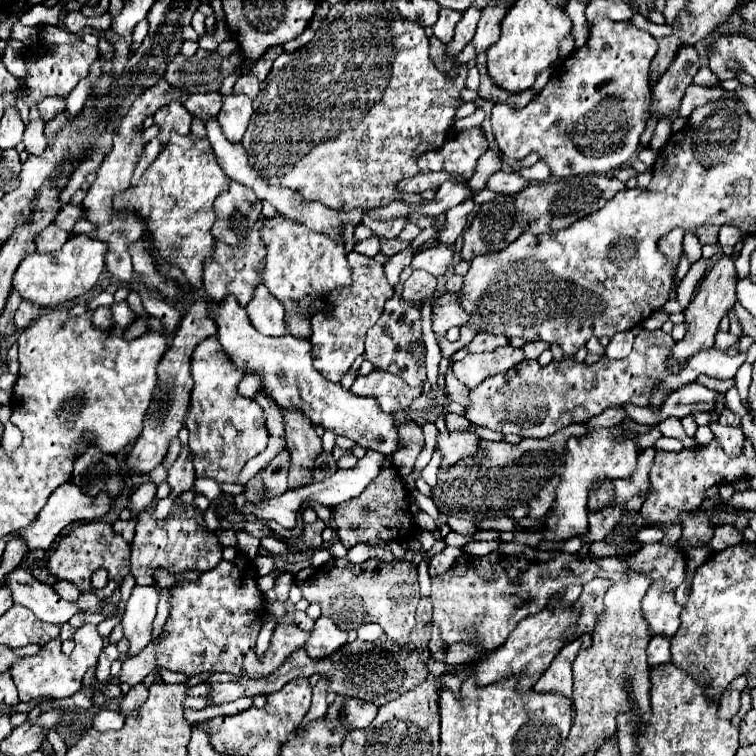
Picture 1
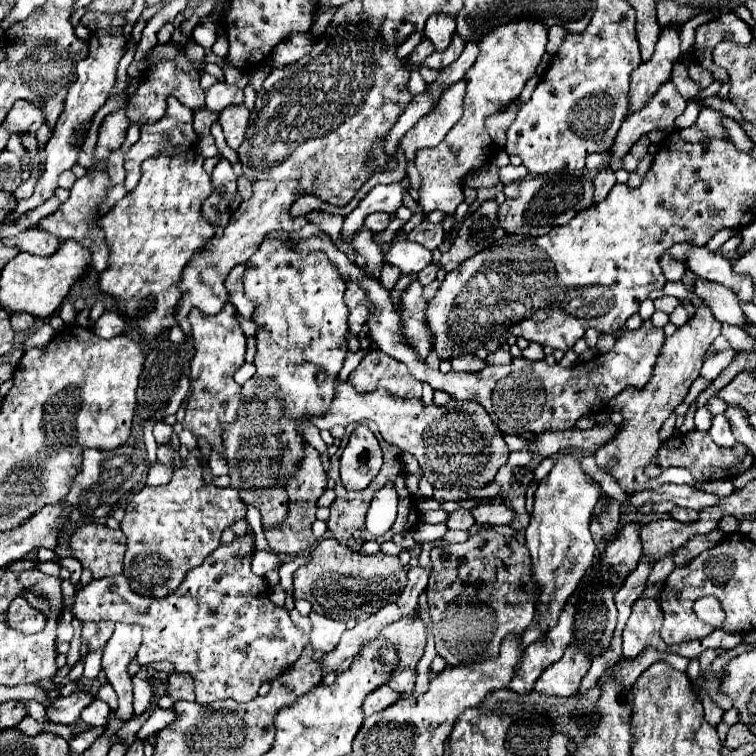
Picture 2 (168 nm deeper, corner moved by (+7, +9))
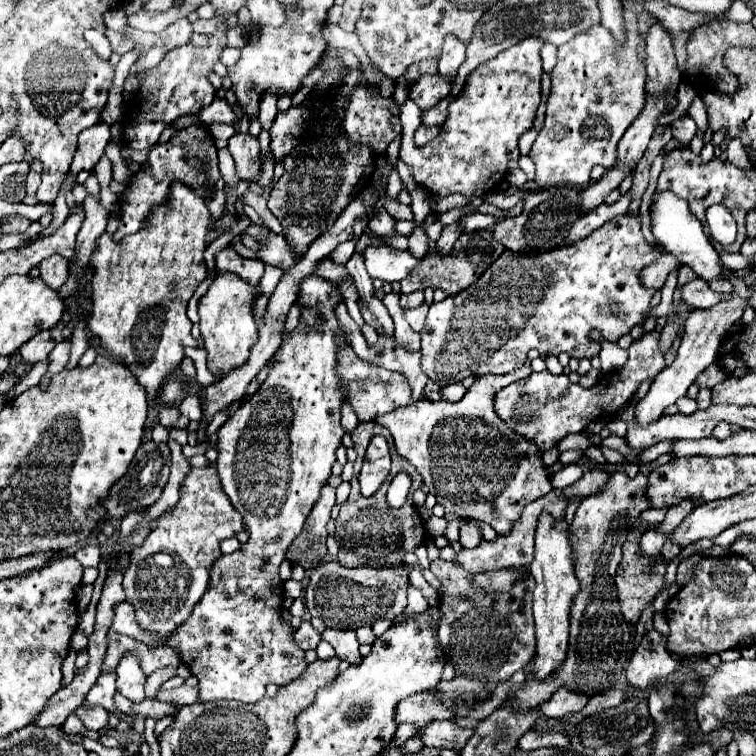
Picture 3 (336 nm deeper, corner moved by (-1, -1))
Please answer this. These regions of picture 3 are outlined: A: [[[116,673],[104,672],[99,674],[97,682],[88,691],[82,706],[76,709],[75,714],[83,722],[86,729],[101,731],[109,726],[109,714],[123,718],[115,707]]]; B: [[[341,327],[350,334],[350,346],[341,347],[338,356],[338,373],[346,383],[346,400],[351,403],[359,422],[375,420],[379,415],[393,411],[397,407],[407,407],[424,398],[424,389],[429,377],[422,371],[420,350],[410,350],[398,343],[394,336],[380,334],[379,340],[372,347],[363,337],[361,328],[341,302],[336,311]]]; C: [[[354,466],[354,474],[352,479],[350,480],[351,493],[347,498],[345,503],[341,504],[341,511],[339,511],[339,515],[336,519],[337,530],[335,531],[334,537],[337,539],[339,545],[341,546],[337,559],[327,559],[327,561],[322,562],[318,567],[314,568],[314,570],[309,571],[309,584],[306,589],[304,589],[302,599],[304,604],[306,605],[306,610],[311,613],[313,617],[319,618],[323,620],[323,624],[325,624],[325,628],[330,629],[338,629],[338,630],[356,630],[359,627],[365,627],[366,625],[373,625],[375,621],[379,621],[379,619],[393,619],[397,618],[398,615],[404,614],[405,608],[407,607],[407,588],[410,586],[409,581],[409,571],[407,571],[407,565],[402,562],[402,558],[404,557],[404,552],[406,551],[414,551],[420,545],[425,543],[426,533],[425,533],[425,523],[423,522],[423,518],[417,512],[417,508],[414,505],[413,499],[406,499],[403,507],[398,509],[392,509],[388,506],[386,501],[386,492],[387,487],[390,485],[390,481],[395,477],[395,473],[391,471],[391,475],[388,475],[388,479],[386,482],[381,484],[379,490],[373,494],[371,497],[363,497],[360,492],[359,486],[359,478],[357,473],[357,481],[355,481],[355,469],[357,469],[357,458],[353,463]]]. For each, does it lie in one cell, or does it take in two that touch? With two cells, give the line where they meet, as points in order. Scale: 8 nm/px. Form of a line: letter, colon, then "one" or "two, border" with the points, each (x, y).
A: two, border (81, 706), (103, 706), (110, 713)
B: two, border (349, 346), (362, 360), (390, 370), (399, 371), (406, 378), (410, 386), (413, 402)
C: two, border (336, 559), (348, 567), (361, 565), (379, 566), (401, 562)

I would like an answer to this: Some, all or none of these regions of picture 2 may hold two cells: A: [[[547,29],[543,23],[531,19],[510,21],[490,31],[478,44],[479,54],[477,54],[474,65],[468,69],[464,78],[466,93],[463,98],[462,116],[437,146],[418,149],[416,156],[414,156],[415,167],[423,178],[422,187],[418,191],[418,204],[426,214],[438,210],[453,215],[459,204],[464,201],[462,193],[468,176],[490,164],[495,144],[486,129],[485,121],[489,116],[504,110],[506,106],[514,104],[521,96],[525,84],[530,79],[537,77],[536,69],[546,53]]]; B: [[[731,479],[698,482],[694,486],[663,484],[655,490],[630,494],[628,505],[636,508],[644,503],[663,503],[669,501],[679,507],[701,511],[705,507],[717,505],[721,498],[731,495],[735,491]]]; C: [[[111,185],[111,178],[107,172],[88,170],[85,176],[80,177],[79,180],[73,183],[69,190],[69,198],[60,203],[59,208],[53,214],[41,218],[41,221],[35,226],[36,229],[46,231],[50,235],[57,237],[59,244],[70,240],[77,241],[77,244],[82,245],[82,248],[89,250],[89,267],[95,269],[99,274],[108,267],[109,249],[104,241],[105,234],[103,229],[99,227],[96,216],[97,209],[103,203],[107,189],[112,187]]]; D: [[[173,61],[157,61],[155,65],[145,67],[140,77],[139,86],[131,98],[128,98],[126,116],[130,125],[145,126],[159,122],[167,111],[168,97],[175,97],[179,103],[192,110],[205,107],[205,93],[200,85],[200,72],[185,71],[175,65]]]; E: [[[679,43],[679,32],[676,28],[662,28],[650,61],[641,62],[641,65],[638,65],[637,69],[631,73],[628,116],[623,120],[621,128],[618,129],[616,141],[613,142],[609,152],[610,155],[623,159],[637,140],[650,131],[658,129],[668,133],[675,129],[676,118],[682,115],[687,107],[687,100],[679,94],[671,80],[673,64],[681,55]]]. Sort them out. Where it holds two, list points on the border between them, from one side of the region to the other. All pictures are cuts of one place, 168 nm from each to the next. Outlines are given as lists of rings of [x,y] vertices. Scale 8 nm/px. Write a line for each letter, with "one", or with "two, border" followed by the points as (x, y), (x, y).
A: one
B: two, border (692, 486), (698, 490), (710, 492), (721, 497)
C: one
D: one
E: two, border (670, 80), (667, 80), (641, 108), (628, 114)

